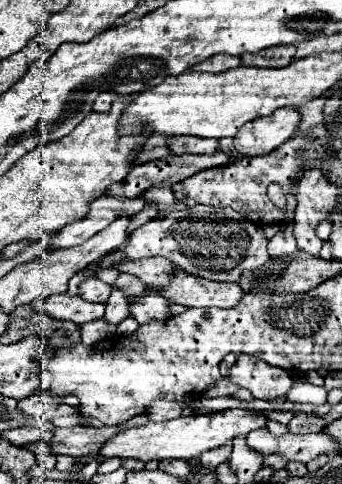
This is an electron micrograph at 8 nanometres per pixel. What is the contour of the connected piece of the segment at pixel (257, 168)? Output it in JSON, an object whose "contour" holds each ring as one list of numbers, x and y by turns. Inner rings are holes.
{"contour":[[295,135,283,143,283,147,259,155,259,157,241,157,239,161,231,163,231,167,219,167,215,171,199,171,193,177,187,177,185,181,177,183,173,187,173,193,179,201,187,203,189,207,193,205,213,205,213,207,231,207,237,213,241,213,245,219,255,223,257,227,265,225,281,225,285,211,277,209,269,197,267,197,267,187,271,183,279,183,283,191,287,193,287,215,293,217,295,213,295,199,289,195,289,189,293,187,293,179,297,173,301,173,301,165,305,159,323,159,325,149,323,143,307,137,307,135]]}

